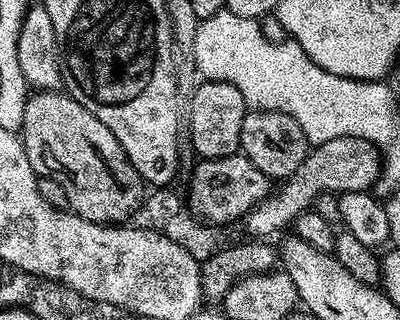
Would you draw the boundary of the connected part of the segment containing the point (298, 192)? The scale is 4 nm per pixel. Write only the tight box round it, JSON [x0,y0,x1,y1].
[246,137,382,239]

